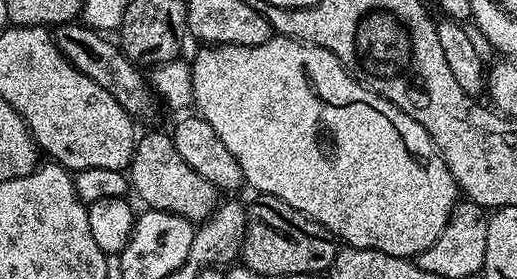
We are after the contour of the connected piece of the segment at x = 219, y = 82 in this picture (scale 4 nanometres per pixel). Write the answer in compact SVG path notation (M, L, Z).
M271 36L264 44L251 46L206 44L201 49L202 51L189 63L193 105L198 106L197 113L204 120L208 120L208 124L212 124L212 129L216 131L216 136L220 136L220 141L228 148L228 152L236 156L236 164L240 164L242 177L247 187L251 186L258 194L276 196L284 200L284 204L292 204L292 208L304 212L304 216L319 222L324 229L334 235L335 239L341 240L348 246L388 252L388 256L397 258L413 259L432 244L436 244L440 232L444 232L450 213L454 211L459 201L460 191L454 183L453 176L450 175L449 168L446 167L446 161L434 147L434 142L428 136L428 132L424 132L424 128L416 124L412 116L400 112L396 104L392 104L369 86L359 82L350 71L343 68L335 54L319 46L300 42L296 38Z

